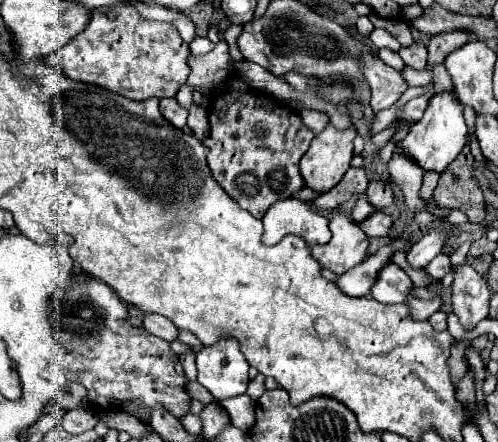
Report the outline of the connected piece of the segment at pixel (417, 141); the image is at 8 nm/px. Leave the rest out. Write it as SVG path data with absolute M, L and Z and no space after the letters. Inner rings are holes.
M437 92L429 100L423 118L411 128L409 136L403 140L405 152L415 156L415 160L425 170L437 170L437 172L443 172L457 158L457 154L463 150L465 144L467 144L467 124L463 118L463 106L459 104L453 92Z

